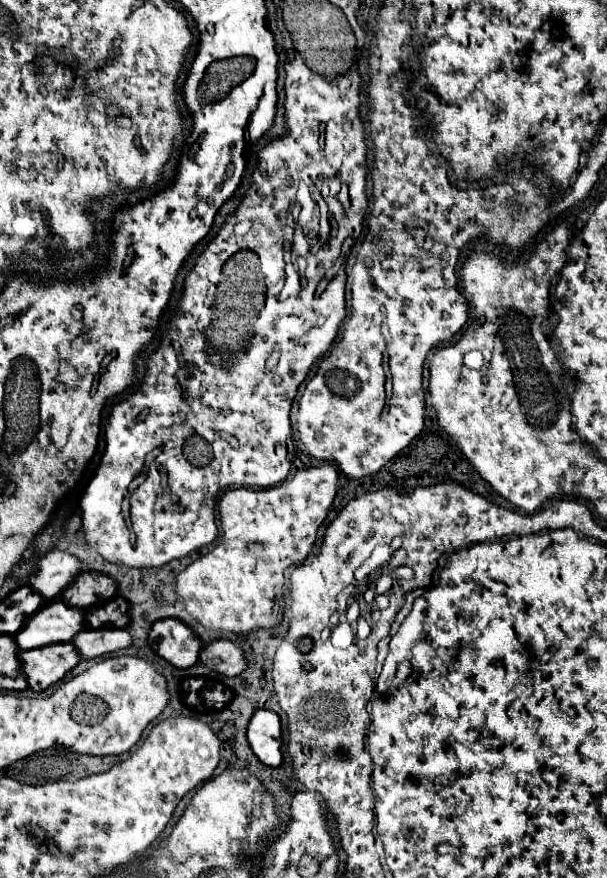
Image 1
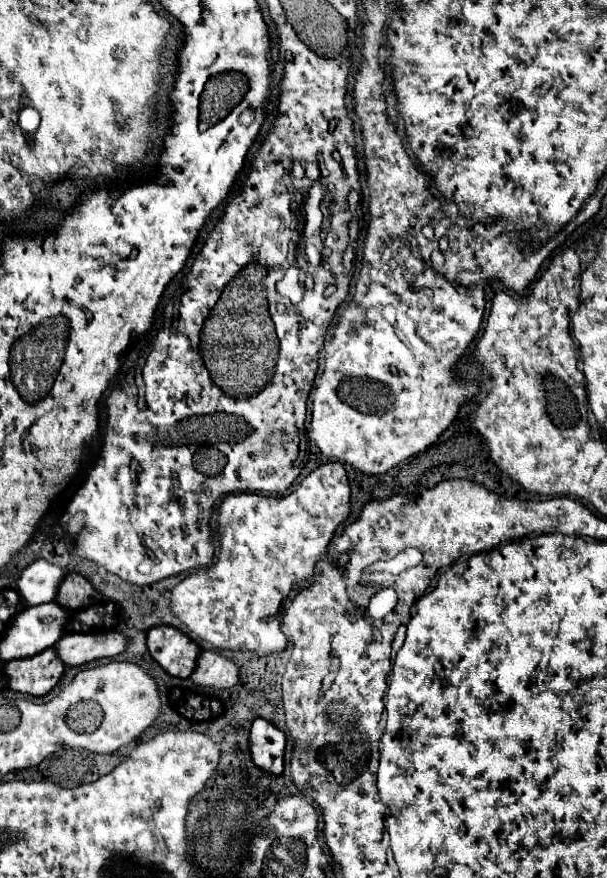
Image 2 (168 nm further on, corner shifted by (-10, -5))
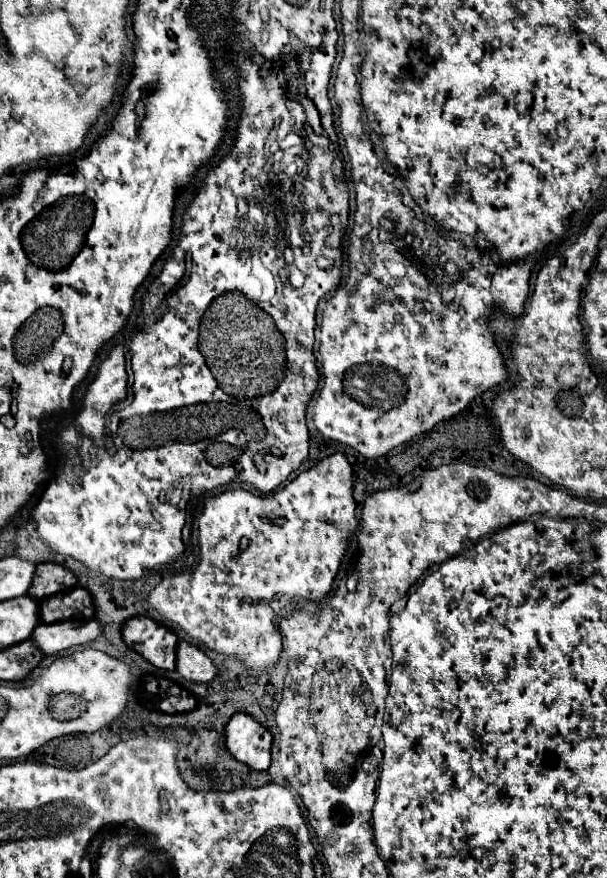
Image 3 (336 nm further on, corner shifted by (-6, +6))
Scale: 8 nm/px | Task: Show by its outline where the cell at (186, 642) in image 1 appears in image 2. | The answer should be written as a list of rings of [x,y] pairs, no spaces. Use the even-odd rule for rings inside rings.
[[[173,626],[151,628],[147,632],[147,648],[163,670],[179,678],[189,678],[201,654],[201,648]]]

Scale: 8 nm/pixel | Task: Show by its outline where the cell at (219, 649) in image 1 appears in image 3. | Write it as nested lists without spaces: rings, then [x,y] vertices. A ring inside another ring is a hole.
[[[179,641],[175,653],[177,653],[175,669],[183,679],[197,681],[197,683],[209,683],[217,675],[217,667],[213,665],[213,661],[195,645],[187,641]]]

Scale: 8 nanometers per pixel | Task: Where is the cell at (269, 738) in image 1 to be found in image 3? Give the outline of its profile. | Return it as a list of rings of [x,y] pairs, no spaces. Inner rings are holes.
[[[235,713],[225,729],[227,751],[257,771],[269,769],[271,739],[271,733],[247,713]]]

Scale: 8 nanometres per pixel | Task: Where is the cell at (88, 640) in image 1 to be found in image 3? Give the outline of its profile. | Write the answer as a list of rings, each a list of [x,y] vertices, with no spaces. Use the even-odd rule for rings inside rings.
[[[91,619],[91,621],[83,621],[83,623],[77,623],[77,621],[39,623],[33,629],[31,639],[43,655],[53,655],[63,649],[89,643],[89,641],[97,639],[99,635],[101,635],[101,625],[95,619]]]

